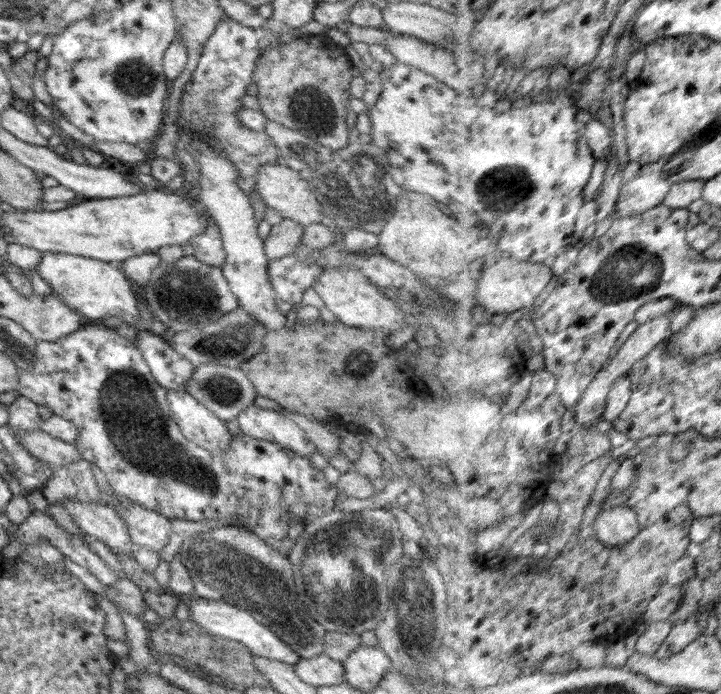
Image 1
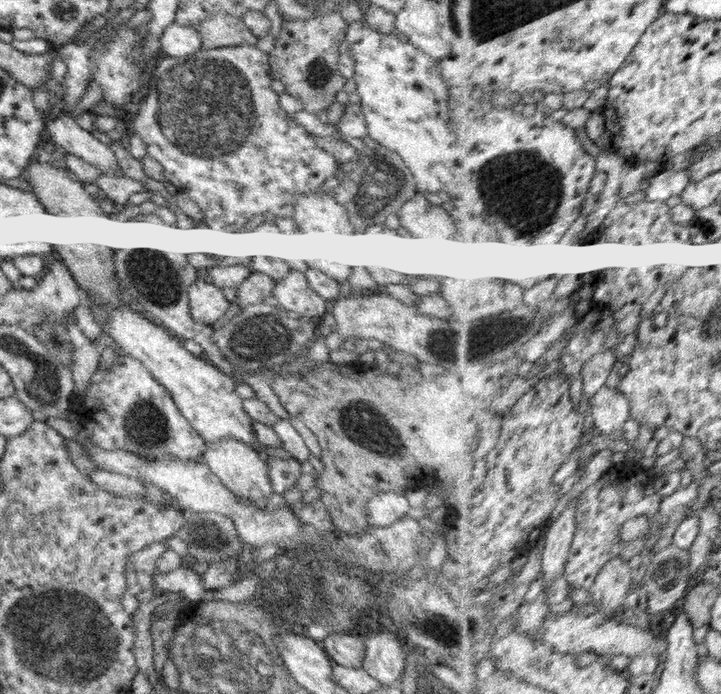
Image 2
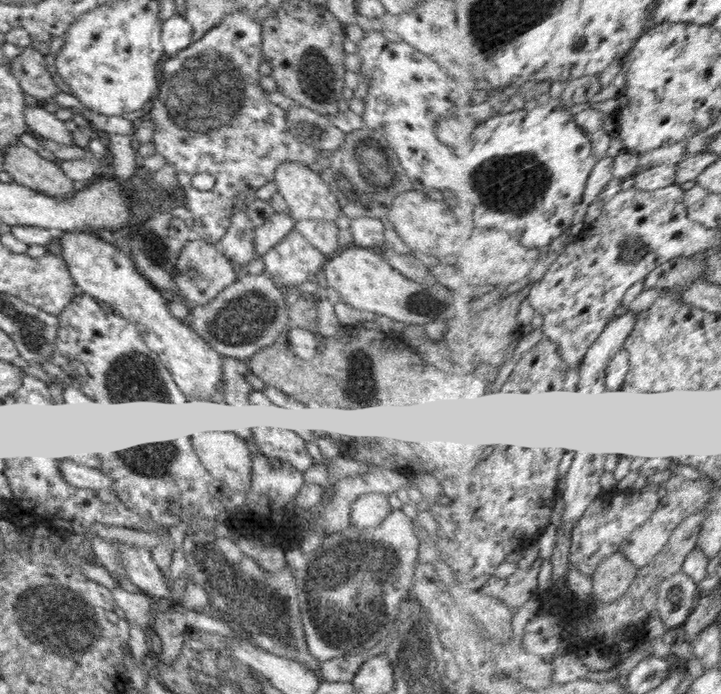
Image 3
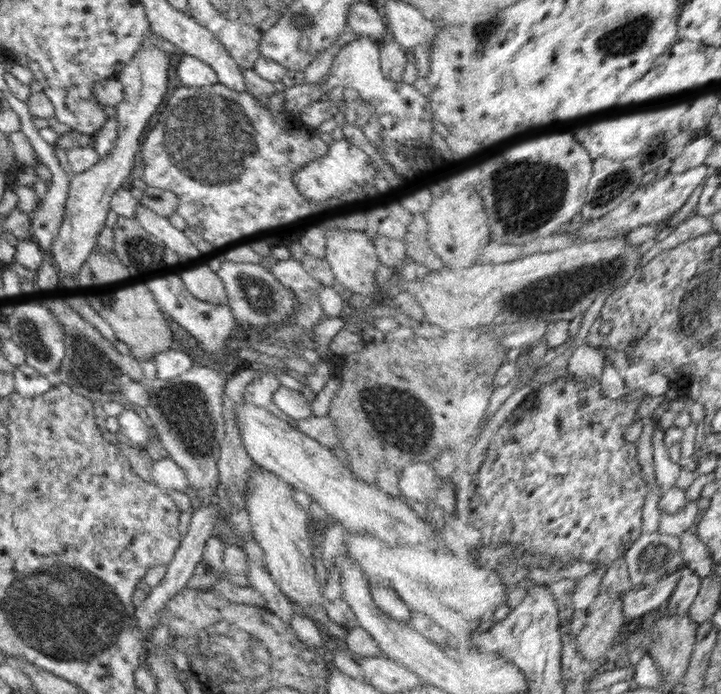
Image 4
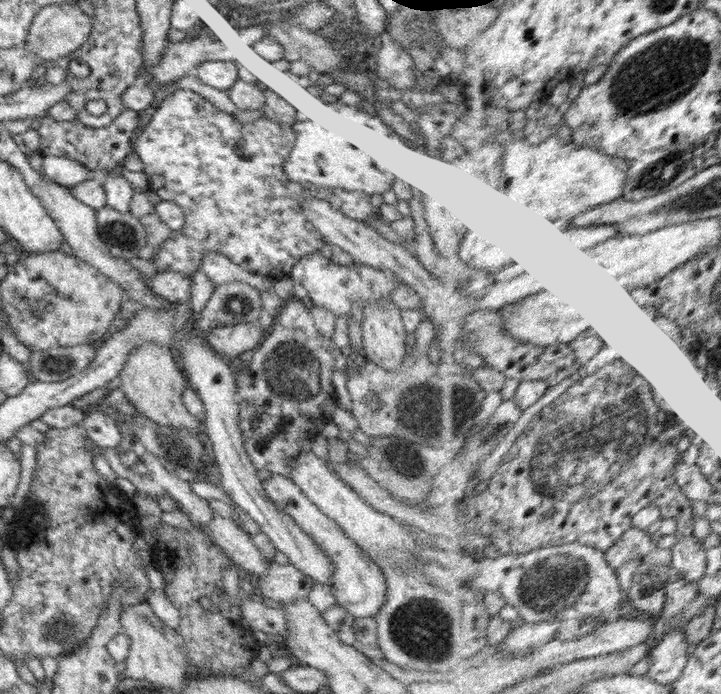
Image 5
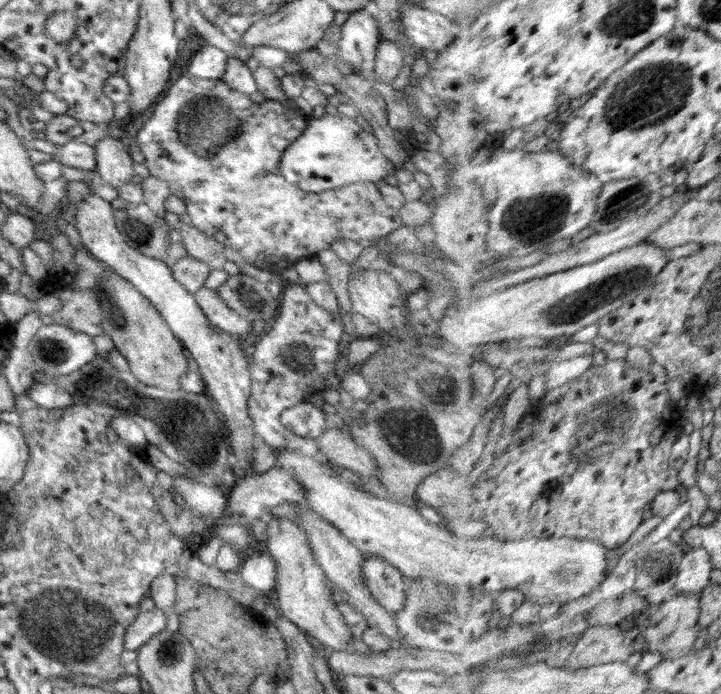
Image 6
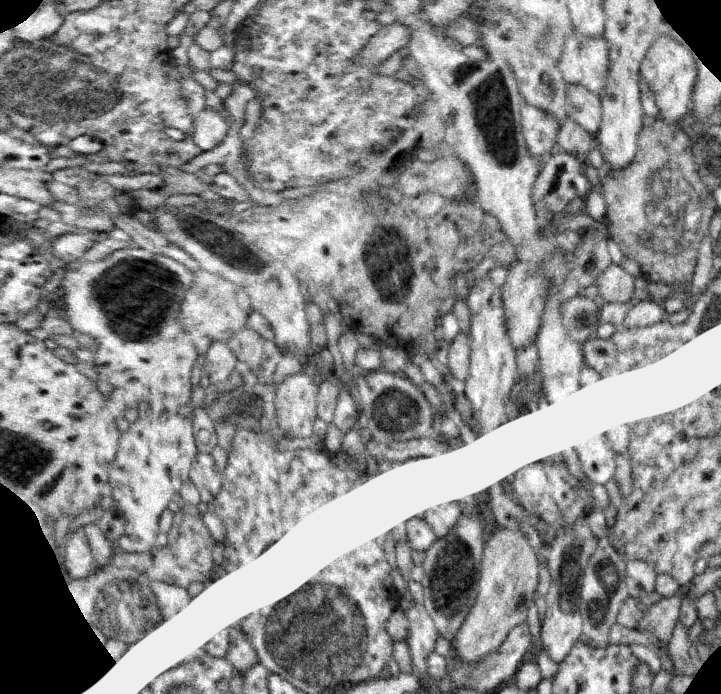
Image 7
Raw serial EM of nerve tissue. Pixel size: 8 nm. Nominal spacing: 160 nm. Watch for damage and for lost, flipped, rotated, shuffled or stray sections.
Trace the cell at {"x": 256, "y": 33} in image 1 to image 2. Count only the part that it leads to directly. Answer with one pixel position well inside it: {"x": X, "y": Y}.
{"x": 215, "y": 125}

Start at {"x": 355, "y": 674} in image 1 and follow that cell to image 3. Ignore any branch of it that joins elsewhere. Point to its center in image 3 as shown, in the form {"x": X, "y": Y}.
{"x": 375, "y": 677}

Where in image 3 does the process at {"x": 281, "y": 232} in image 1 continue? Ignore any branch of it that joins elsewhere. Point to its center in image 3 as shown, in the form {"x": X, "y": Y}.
{"x": 266, "y": 237}

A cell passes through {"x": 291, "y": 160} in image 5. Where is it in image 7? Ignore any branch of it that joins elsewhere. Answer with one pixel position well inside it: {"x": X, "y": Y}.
{"x": 209, "y": 479}

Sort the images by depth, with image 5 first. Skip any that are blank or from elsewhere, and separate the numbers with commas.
5, 6, 4, 7, 2, 3, 1

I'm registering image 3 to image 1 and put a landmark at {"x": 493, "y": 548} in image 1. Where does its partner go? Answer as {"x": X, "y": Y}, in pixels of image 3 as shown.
{"x": 493, "y": 567}

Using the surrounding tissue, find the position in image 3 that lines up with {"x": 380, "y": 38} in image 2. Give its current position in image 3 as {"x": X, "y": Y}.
{"x": 380, "y": 37}

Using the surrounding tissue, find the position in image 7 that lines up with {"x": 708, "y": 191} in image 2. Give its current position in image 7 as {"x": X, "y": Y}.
{"x": 3, "y": 176}

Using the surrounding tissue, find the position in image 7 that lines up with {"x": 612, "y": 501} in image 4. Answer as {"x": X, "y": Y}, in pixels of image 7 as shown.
{"x": 292, "y": 37}

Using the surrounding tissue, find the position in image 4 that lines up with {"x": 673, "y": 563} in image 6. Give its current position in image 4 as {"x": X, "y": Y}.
{"x": 672, "y": 560}

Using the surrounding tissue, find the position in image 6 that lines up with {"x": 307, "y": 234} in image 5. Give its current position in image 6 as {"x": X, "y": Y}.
{"x": 309, "y": 231}

